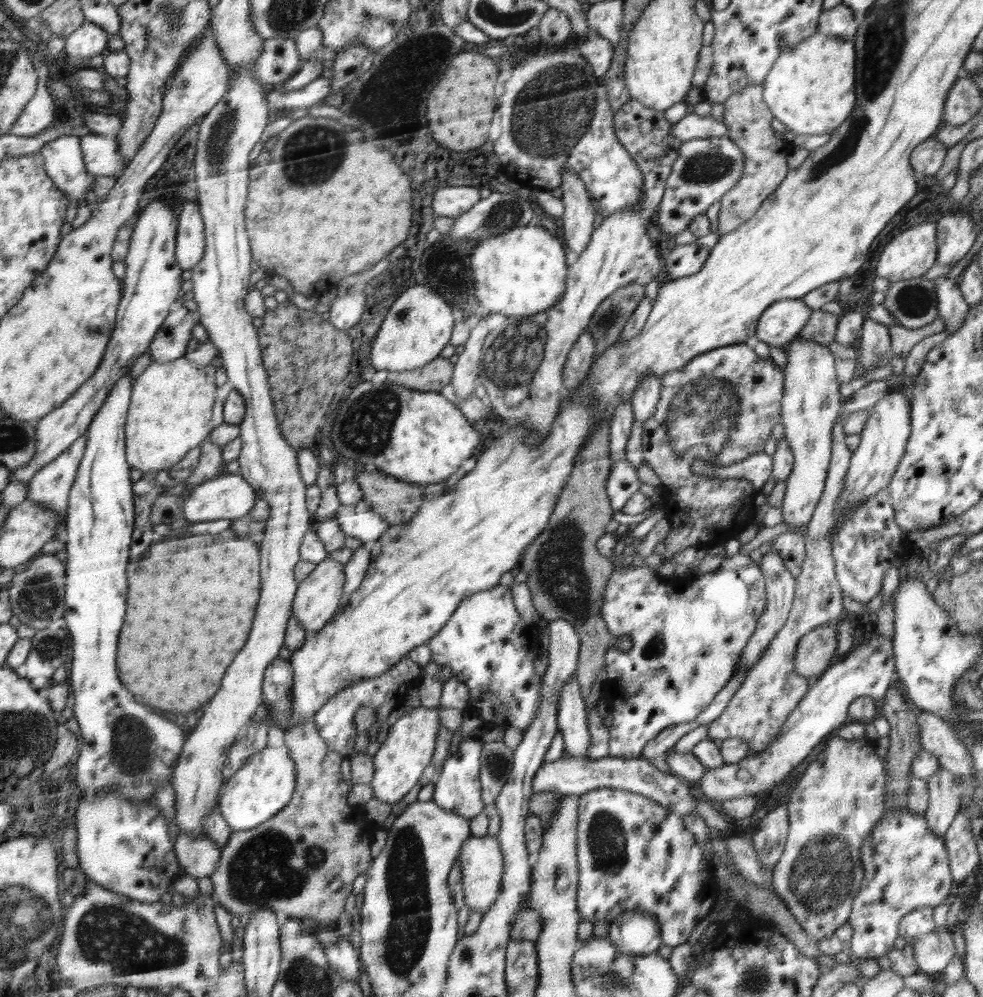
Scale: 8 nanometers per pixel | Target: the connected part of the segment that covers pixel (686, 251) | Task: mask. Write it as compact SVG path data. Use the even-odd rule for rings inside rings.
M696 244L678 245L668 254L666 258L666 267L664 267L664 274L670 276L670 280L676 280L677 278L688 277L691 274L698 272L706 262L710 249L705 246Z

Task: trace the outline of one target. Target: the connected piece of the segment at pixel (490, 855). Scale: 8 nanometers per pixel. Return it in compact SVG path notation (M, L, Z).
M469 836L460 847L455 864L462 871L463 899L471 910L484 913L497 901L501 891L501 880L504 872L504 859L498 839L494 836Z

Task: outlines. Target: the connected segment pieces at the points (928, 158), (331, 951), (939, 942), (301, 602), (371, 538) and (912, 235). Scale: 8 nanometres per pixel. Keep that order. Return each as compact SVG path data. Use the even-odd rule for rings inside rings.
M936 136L915 146L910 155L910 164L914 169L916 180L920 182L926 176L935 176L944 162L946 151L947 148L936 139Z
M338 938L334 945L323 947L326 949L328 966L338 972L340 977L348 978L348 981L359 981L362 965L349 938Z
M951 929L939 934L933 931L918 938L913 952L919 972L938 973L948 966L955 954L952 932Z
M326 557L322 562L312 568L309 576L298 584L294 598L293 613L306 631L306 638L310 637L322 627L326 626L326 622L334 616L340 599L343 595L344 586L344 568L337 560L332 557Z
M364 501L341 505L334 519L346 536L359 538L366 544L375 542L389 529L389 524L382 516L368 508Z
M923 222L894 236L879 256L876 274L880 278L887 278L891 283L922 277L937 260L937 234L937 223Z

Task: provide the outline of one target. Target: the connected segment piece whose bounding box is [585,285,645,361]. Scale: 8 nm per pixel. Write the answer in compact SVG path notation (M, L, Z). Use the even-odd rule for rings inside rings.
M628 285L616 289L598 305L585 328L595 342L593 361L619 340L626 321L644 297L645 285Z

